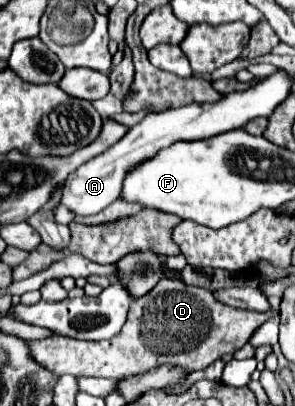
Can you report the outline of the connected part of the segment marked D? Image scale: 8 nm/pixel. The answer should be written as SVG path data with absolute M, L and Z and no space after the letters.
M162 279L150 293L132 303L122 331L108 341L80 341L52 335L26 343L32 359L58 377L70 373L74 377L122 379L166 363L196 371L208 367L226 353L232 355L242 349L256 329L274 315L276 311L256 313L248 309L234 309L218 303L210 289L190 287L176 279Z

